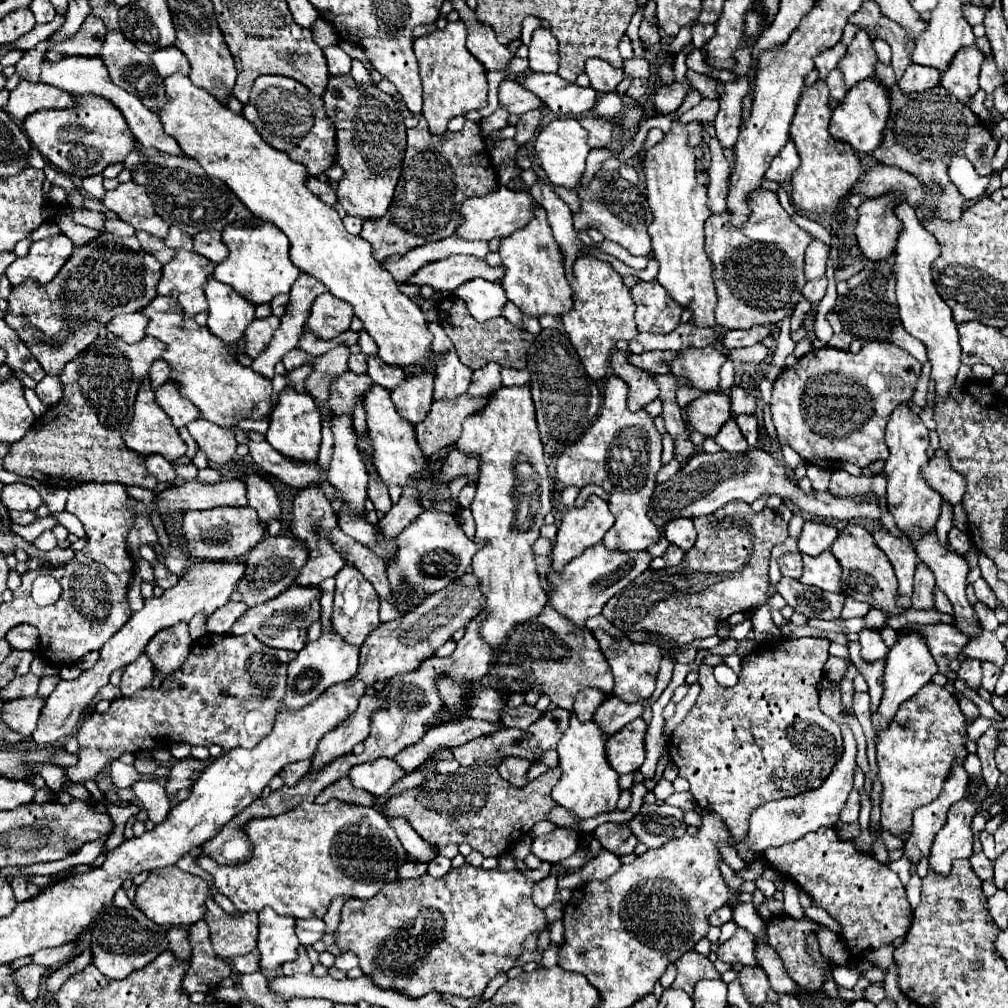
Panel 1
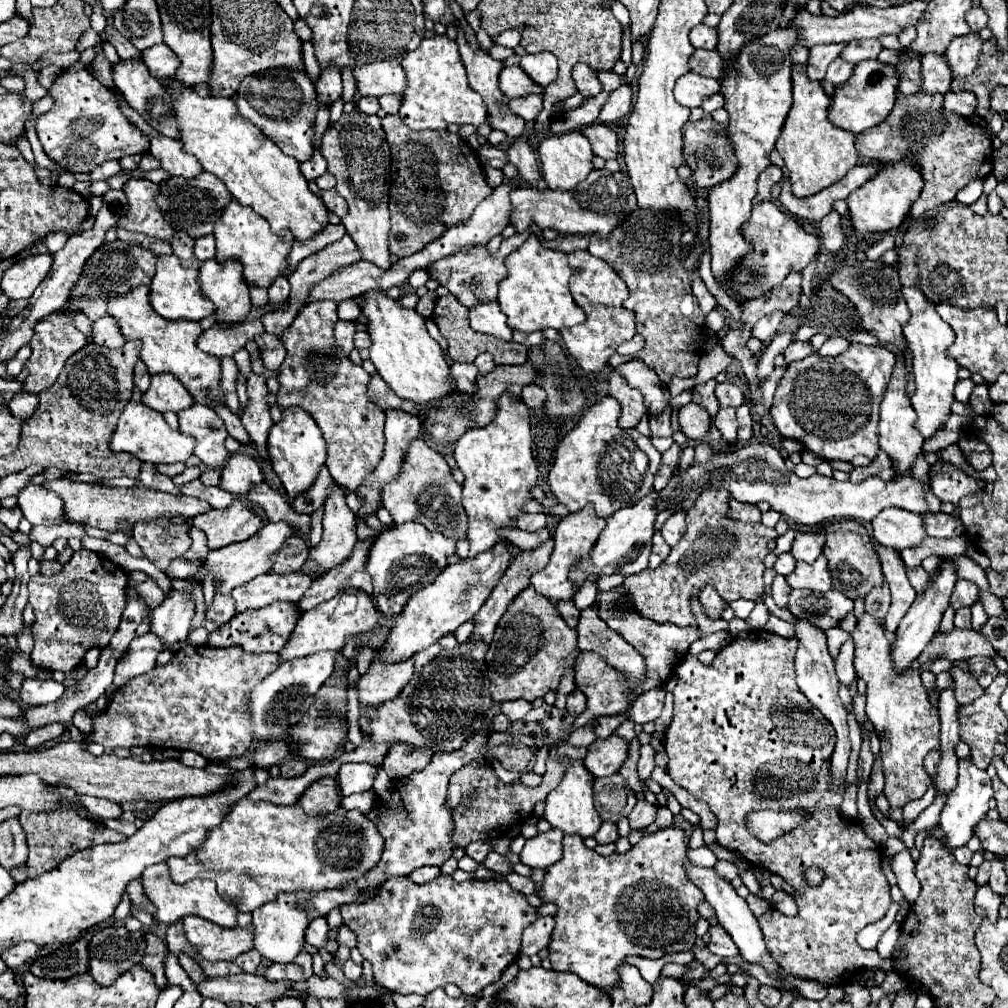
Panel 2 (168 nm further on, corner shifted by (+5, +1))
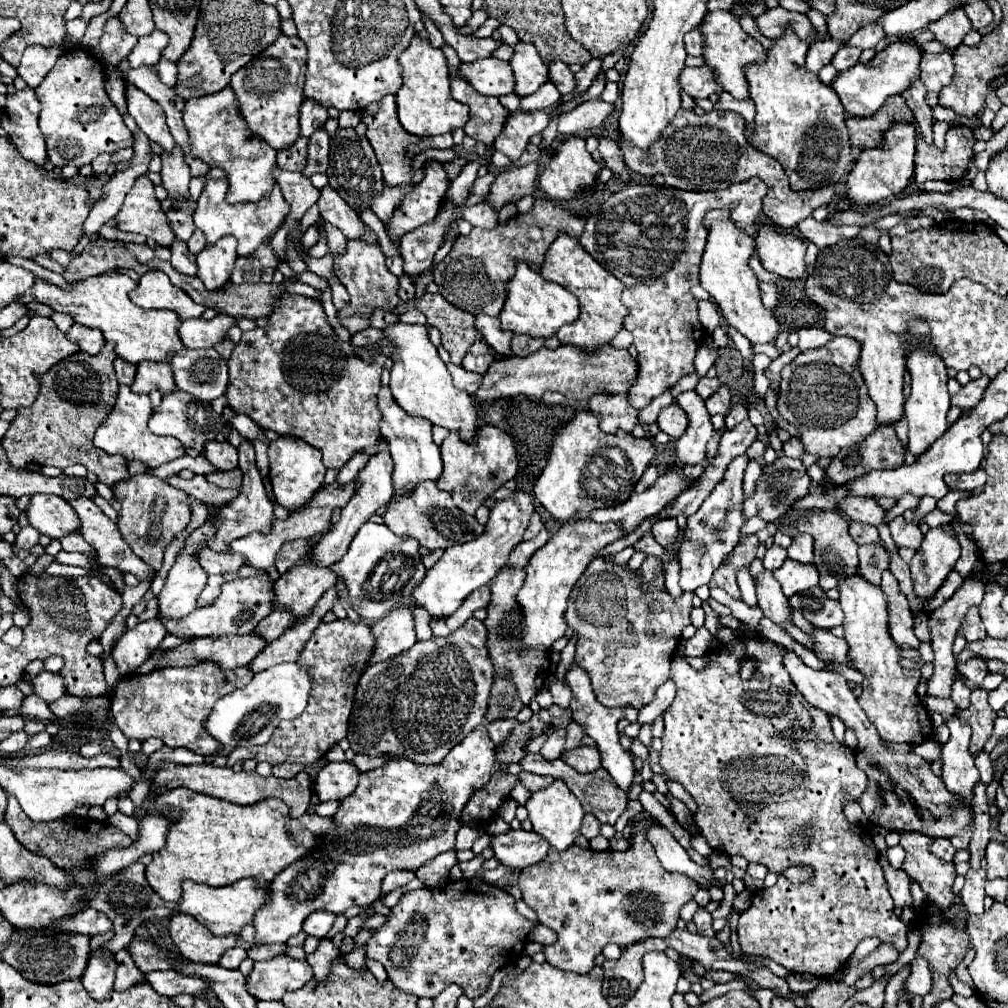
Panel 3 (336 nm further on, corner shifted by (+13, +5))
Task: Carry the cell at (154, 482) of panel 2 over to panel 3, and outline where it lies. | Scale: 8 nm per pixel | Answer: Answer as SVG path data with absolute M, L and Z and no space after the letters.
M149 474L133 476L129 482L117 482L113 486L113 492L121 504L121 512L119 512L119 520L117 520L121 536L143 562L147 562L149 566L159 570L165 548L173 542L173 538L179 532L183 532L187 528L187 524L191 520L187 494L169 486L165 480L161 480L157 476L149 476Z

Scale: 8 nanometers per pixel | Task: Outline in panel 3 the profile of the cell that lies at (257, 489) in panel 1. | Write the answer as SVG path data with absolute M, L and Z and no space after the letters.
M207 442L203 450L205 458L217 468L217 470L233 470L237 466L237 448L233 448L229 442Z

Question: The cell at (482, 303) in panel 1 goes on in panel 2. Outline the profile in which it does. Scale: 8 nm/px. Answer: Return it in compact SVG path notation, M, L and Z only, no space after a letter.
M479 302L469 310L471 328L477 332L491 334L501 340L511 340L511 328L507 326L507 318L499 308L499 302Z

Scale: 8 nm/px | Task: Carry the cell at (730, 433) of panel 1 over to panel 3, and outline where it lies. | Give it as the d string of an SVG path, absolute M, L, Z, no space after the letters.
M721 384L719 392L715 392L711 398L705 400L709 414L727 414L727 410L731 408L731 392L727 384Z

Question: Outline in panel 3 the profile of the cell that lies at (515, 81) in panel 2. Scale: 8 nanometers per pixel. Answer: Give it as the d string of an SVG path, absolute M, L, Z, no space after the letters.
M483 58L471 64L461 62L459 72L473 86L473 90L485 96L503 96L513 92L515 86L509 62L499 58Z

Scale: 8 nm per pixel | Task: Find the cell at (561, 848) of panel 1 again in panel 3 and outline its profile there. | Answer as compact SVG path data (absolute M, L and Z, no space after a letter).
M523 828L509 830L505 834L491 836L493 856L511 868L523 870L541 862L549 852L549 842L535 832L527 832Z

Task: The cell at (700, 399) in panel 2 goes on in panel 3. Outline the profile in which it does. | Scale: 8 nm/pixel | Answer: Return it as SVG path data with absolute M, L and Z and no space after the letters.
M695 390L679 394L675 402L685 410L689 420L687 430L675 442L675 456L681 464L699 464L707 456L705 452L707 440L715 434L711 414L707 414L705 402L703 398L699 398Z

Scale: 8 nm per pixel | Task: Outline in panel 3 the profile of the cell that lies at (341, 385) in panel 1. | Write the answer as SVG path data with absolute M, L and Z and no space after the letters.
M281 294L279 296L279 302L275 302L275 312L271 312L269 316L269 322L265 328L255 328L255 330L249 330L249 332L243 332L241 334L241 340L235 344L235 350L231 352L229 356L229 386L227 386L227 392L225 392L225 398L227 398L227 406L233 410L233 412L239 412L239 414L245 414L249 416L259 428L263 430L273 430L281 436L293 436L293 438L301 438L303 442L309 442L313 448L321 450L323 454L323 464L327 468L335 468L335 470L341 470L345 466L345 462L355 456L357 450L365 448L365 446L373 446L377 440L379 440L379 406L375 402L375 394L379 392L381 388L381 366L377 364L369 364L365 362L361 356L357 356L357 348L351 344L351 342L343 342L339 340L339 336L333 332L333 328L329 326L327 322L327 316L321 308L321 302L315 300L315 298L305 298L305 296L295 296L295 294Z

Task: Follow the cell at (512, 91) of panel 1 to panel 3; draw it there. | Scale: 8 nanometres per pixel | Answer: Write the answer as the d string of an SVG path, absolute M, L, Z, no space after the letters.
M545 82L535 94L521 98L521 106L519 106L519 110L525 110L525 112L547 110L547 108L555 106L555 104L559 102L559 98L561 98L559 90L557 90L551 82Z

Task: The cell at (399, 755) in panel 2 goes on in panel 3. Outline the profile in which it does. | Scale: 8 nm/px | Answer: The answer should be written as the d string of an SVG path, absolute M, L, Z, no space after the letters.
M357 754L351 764L359 770L359 772L367 772L367 770L375 770L379 766L383 766L385 762L389 762L389 758L381 758L381 756L365 756L365 754Z

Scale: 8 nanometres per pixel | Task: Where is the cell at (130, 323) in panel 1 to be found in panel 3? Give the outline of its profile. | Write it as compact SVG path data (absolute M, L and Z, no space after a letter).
M73 324L71 330L65 334L71 342L75 342L79 346L79 350L87 352L87 354L99 354L99 350L103 348L105 340L103 340L103 334L101 330L95 330L95 328L87 328L87 326L81 326L81 324Z

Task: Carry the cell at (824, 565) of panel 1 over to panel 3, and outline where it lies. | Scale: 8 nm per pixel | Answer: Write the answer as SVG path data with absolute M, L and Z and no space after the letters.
M787 558L783 562L783 566L773 572L773 576L779 580L781 590L787 598L791 594L809 590L811 586L817 586L817 582L819 582L819 574L813 564L801 564L791 558Z

